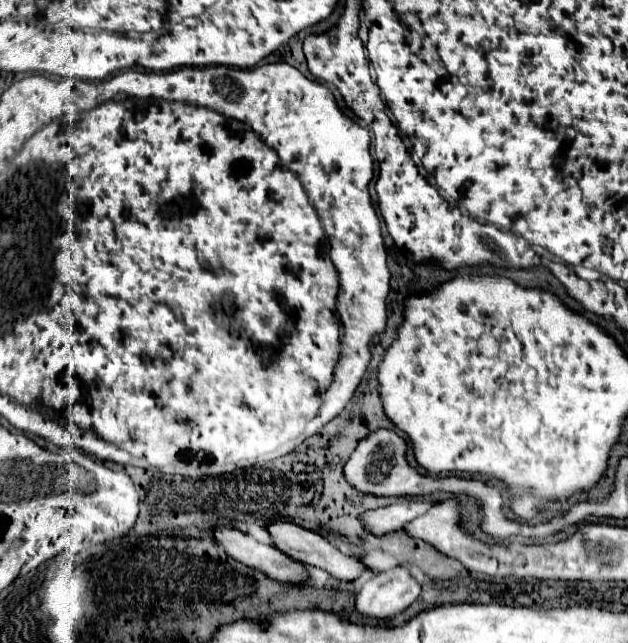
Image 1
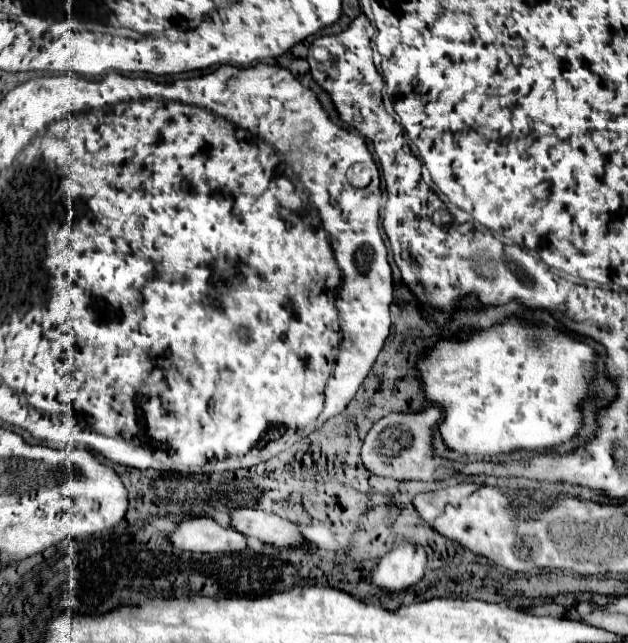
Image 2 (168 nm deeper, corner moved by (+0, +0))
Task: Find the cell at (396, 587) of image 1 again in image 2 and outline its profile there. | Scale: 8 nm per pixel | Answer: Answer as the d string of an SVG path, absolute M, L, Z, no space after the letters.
M399 542L373 570L373 584L385 590L405 590L423 578L427 552L413 542Z

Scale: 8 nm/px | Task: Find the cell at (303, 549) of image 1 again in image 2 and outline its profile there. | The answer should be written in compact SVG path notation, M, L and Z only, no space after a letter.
M233 508L229 510L229 518L231 518L231 528L239 530L245 536L259 538L263 545L273 544L281 548L305 542L303 534L297 530L293 522L283 520L275 514L265 514L263 510Z

